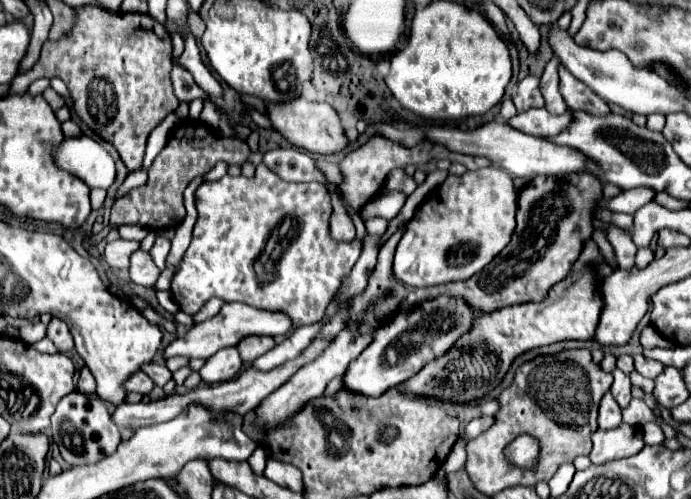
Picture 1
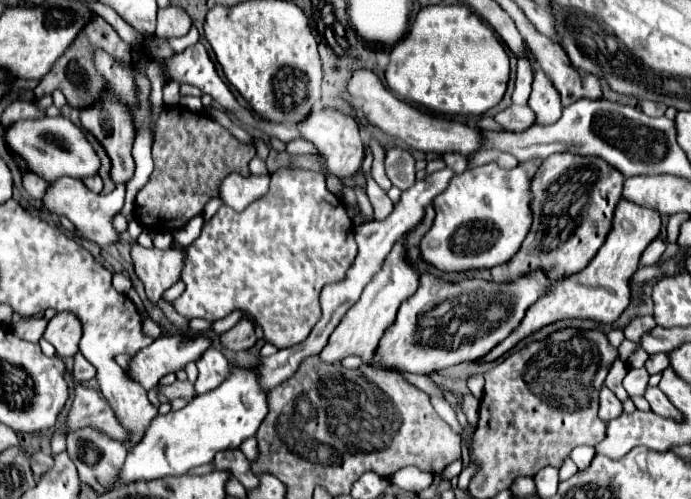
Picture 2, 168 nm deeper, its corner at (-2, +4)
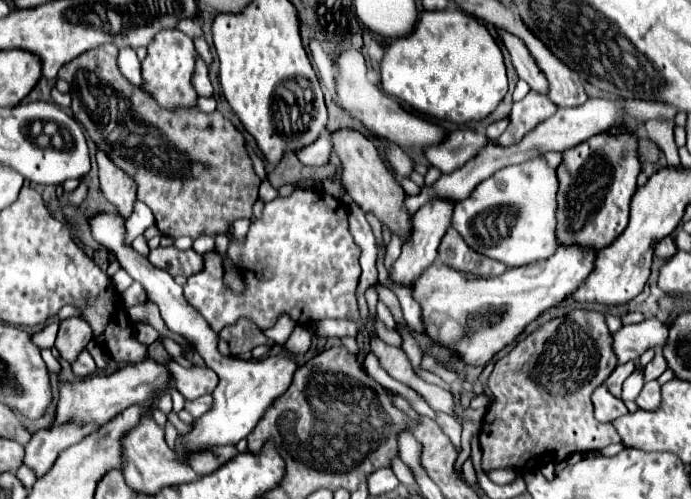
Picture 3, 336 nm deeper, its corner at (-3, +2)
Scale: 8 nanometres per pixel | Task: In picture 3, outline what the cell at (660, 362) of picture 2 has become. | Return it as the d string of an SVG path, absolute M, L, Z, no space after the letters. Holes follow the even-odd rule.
M655 349L655 357L653 357L653 361L645 365L645 381L653 381L653 379L657 379L665 369L667 369L667 361L663 359L661 349Z

